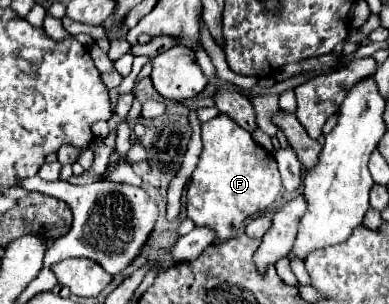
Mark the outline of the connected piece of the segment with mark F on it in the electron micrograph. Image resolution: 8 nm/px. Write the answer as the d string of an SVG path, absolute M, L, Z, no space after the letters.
M219 114L217 118L203 122L203 152L193 176L187 184L187 216L195 226L209 226L219 240L229 240L237 236L243 222L251 216L265 212L281 192L281 178L275 158L261 148L247 130L241 130L229 116Z

